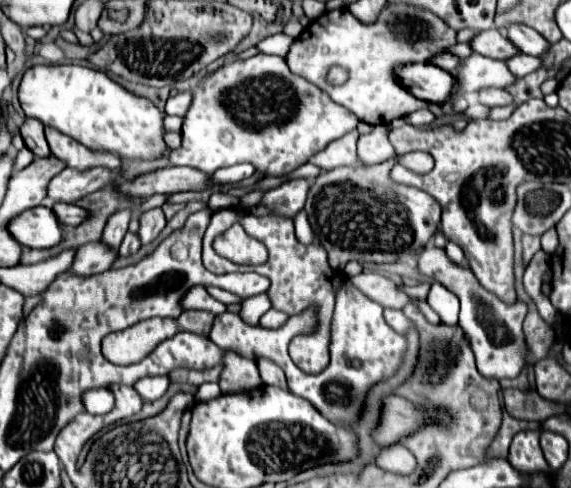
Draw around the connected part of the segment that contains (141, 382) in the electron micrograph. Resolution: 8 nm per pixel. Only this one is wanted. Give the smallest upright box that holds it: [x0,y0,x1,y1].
[133,376,169,400]

